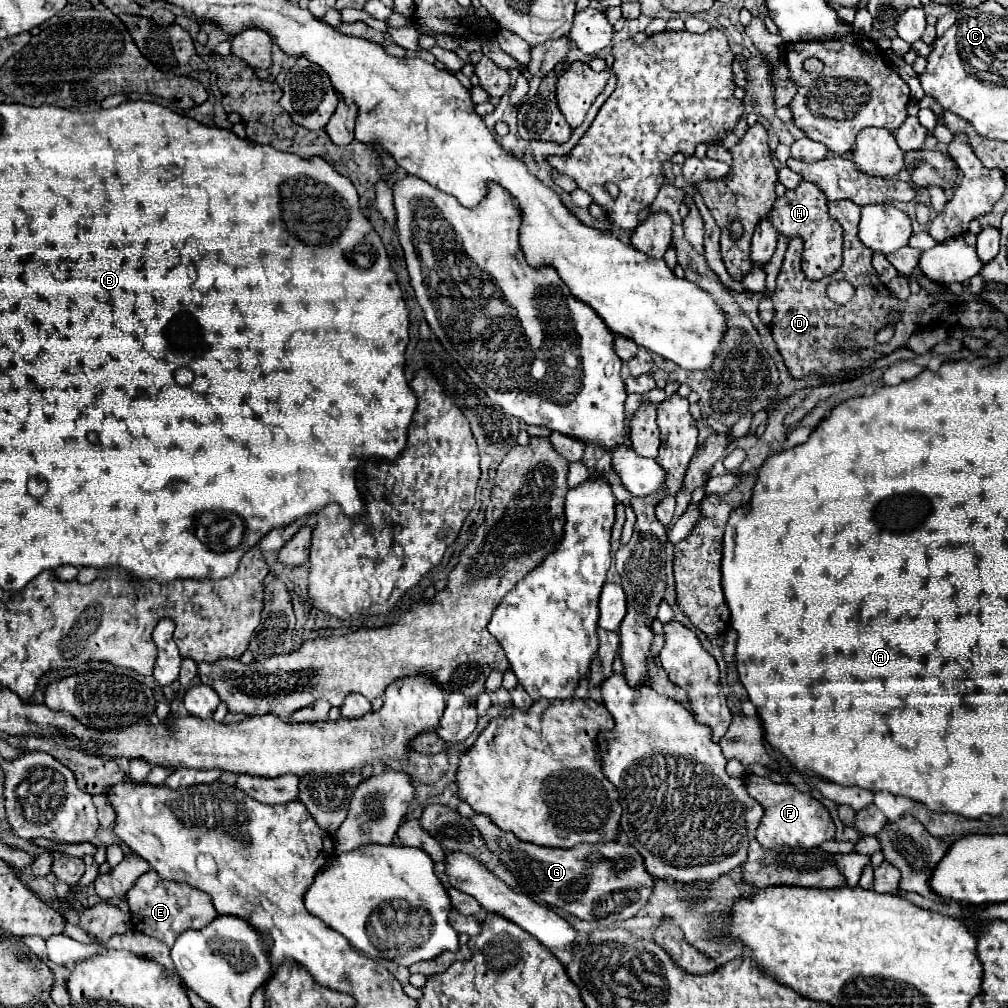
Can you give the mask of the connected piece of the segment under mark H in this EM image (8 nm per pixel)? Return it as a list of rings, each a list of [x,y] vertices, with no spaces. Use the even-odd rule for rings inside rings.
[[[801,182],[797,188],[787,190],[783,198],[775,200],[775,208],[771,210],[771,224],[773,228],[791,238],[801,238],[803,240],[803,260],[801,268],[805,272],[805,278],[809,280],[821,280],[825,276],[831,276],[839,270],[841,266],[841,250],[843,250],[843,230],[839,222],[835,222],[827,214],[827,200],[823,192],[809,182]]]

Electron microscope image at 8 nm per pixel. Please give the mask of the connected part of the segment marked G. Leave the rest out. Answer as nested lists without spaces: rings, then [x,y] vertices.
[[[465,802],[457,804],[461,816],[469,816],[481,830],[483,840],[491,852],[513,872],[519,886],[517,890],[531,896],[537,902],[557,906],[579,920],[627,920],[635,916],[651,898],[655,878],[645,870],[643,858],[629,844],[603,842],[603,844],[579,844],[571,850],[545,848],[517,840],[511,832],[503,832],[487,816],[475,814]]]

